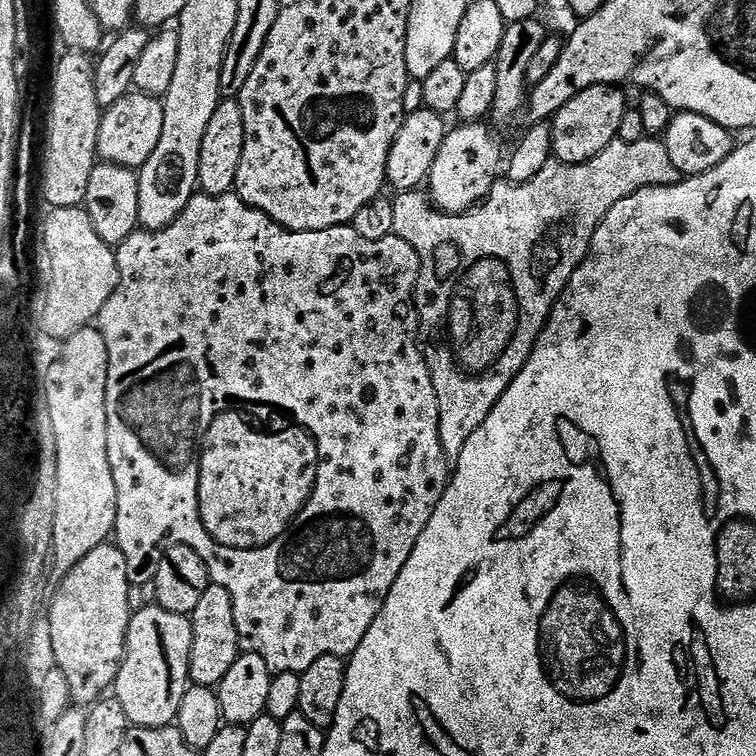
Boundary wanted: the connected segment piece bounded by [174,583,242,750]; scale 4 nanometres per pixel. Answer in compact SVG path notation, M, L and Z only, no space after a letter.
M209 583L206 594L202 594L198 606L194 606L190 619L192 649L188 659L188 679L195 686L189 687L182 698L182 706L178 706L174 724L191 748L203 750L210 746L210 742L214 742L214 734L218 734L222 726L220 697L213 689L220 685L222 678L226 678L230 666L234 666L234 662L242 655L242 649L238 626L234 622L234 602L222 586Z

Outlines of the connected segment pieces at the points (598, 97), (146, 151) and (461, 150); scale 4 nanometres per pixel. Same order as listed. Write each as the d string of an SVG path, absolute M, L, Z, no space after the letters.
M599 84L576 94L558 110L551 121L552 155L561 164L585 164L590 158L602 154L606 146L616 141L618 126L622 124L622 114L626 110L624 96L619 87Z
M131 91L118 98L114 106L103 109L98 126L98 146L96 155L103 163L117 164L123 168L139 170L154 154L158 138L162 138L163 99L148 96L144 92Z
M461 123L445 135L442 150L438 150L438 158L434 158L434 166L426 181L427 195L434 205L435 211L445 212L447 216L463 216L484 203L484 199L497 183L496 171L501 171L502 156L492 141L492 132L487 123Z

